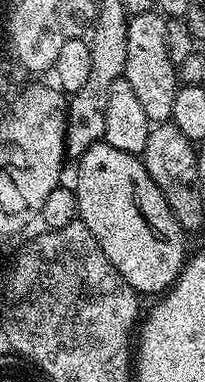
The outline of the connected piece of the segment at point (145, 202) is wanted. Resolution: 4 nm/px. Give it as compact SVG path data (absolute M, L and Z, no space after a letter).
M103 140L96 142L78 160L80 166L76 170L76 208L79 221L90 228L94 240L102 248L106 260L134 288L141 296L156 294L160 296L175 282L180 270L184 267L186 253L184 254L184 238L186 231L180 227L170 204L166 204L166 196L150 180L150 172L146 172L143 161L130 152L122 152L122 148L114 148Z

